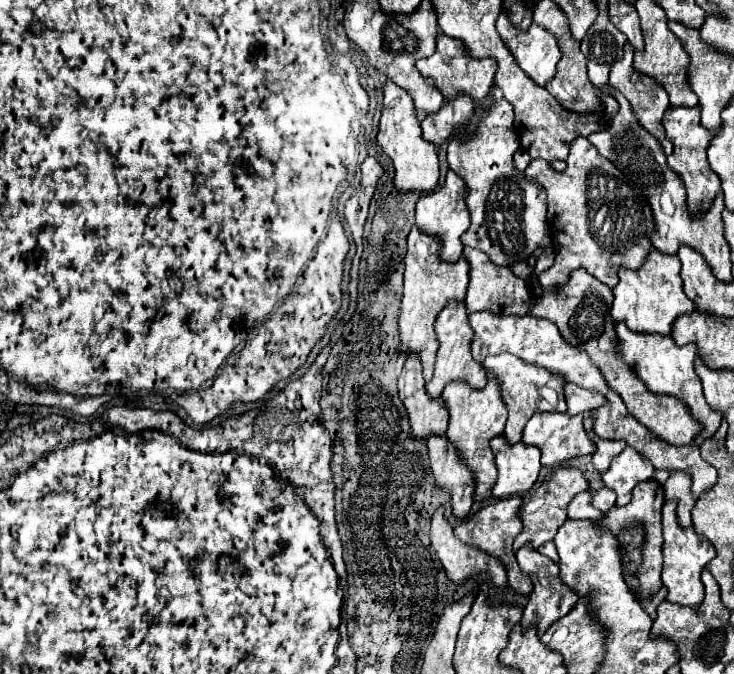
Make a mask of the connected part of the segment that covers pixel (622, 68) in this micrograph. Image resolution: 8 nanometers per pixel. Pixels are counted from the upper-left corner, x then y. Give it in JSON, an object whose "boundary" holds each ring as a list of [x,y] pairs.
{"boundary":[[[625,44],[625,56],[621,62],[617,62],[613,68],[611,68],[611,76],[609,76],[609,86],[617,92],[621,92],[629,104],[631,104],[631,110],[633,114],[637,116],[637,122],[641,128],[645,128],[651,136],[657,138],[657,142],[663,146],[663,152],[667,156],[671,156],[673,152],[673,144],[669,144],[669,140],[665,138],[665,128],[663,128],[663,116],[669,108],[669,96],[667,92],[649,76],[641,76],[639,72],[633,70],[633,48],[629,44]]]}

